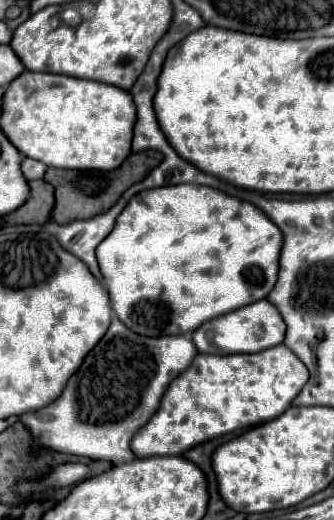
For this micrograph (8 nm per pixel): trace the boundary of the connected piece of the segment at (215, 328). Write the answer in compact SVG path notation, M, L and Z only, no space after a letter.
M260 300L252 306L244 306L242 310L234 310L232 314L224 314L220 318L214 318L212 322L206 322L204 326L200 326L200 330L192 334L192 342L196 344L198 352L204 354L252 354L282 344L284 332L286 324L278 308L268 300Z

